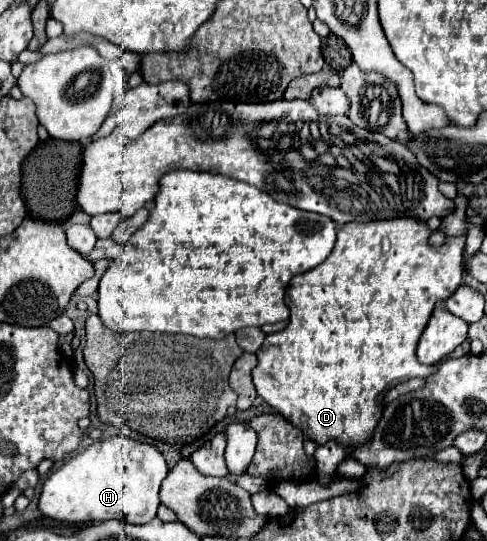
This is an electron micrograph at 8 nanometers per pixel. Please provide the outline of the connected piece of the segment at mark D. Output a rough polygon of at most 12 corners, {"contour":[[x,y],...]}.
{"contour":[[343,225],[291,279],[253,385],[315,445],[367,445],[463,281],[465,237]]}

